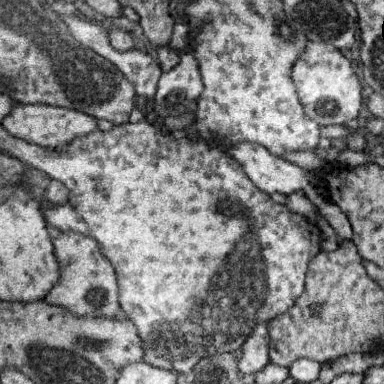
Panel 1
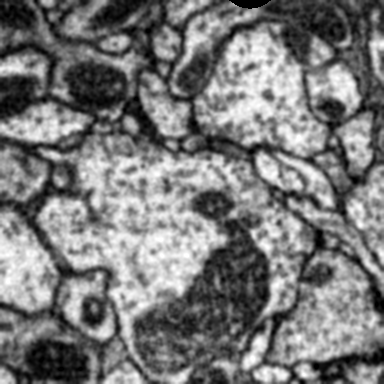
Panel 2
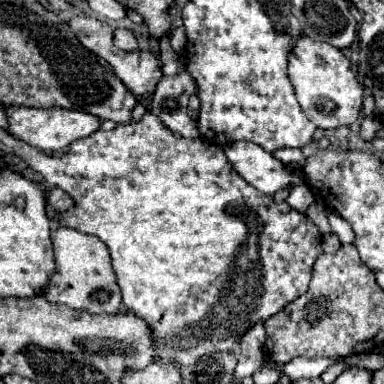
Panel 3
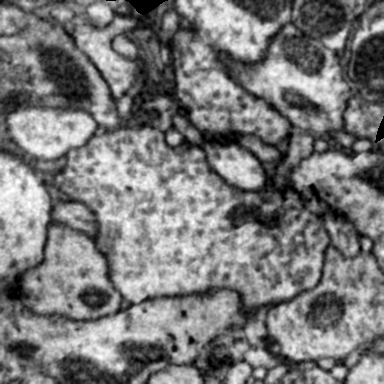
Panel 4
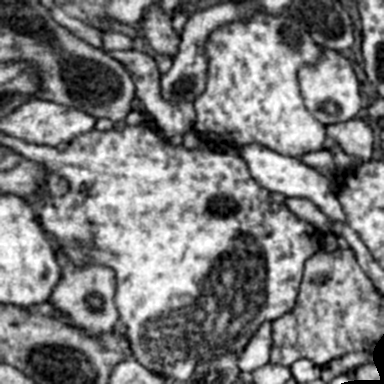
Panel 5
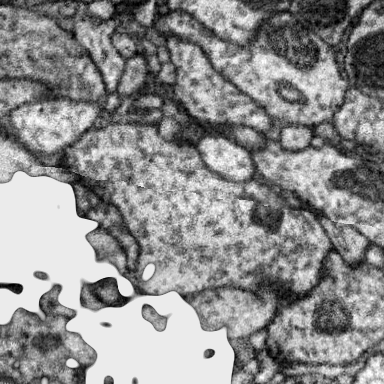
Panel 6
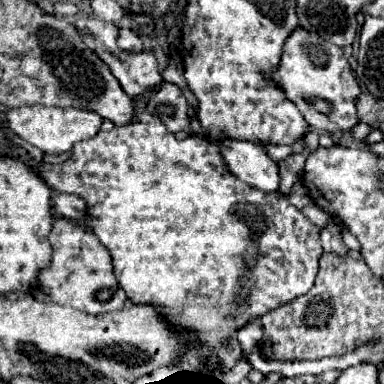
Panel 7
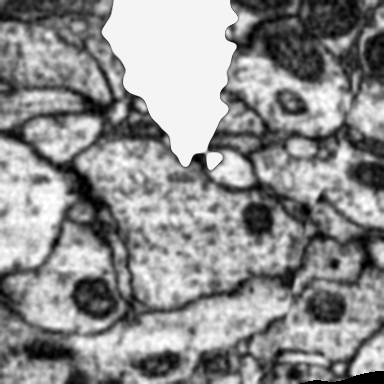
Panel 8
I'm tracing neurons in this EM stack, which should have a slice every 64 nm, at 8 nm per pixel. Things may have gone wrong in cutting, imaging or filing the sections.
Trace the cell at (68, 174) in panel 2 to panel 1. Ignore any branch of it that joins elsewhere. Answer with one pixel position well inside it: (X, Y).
(57, 193)

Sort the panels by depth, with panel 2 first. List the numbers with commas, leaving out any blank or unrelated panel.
2, 5, 1, 3, 7, 4, 6, 8

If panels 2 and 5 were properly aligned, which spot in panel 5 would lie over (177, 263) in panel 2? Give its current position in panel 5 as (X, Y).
(177, 263)

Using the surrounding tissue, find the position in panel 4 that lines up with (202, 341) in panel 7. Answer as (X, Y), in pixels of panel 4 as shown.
(209, 337)

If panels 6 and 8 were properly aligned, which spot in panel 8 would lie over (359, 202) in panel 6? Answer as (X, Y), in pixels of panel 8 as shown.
(372, 193)

